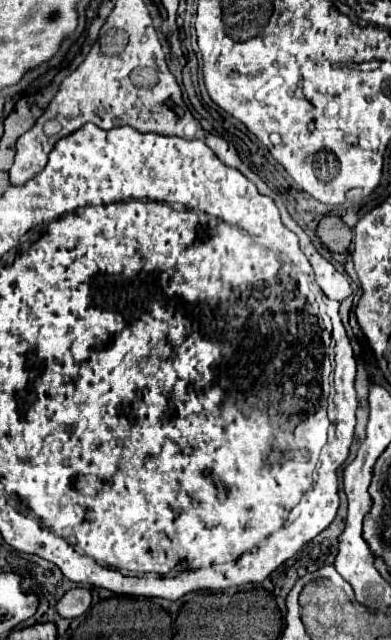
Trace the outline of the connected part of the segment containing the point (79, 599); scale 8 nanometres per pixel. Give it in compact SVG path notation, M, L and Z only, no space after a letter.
M74 588L74 590L68 590L66 596L58 602L58 612L64 618L74 618L84 614L90 608L90 602L92 602L92 596L88 588Z

